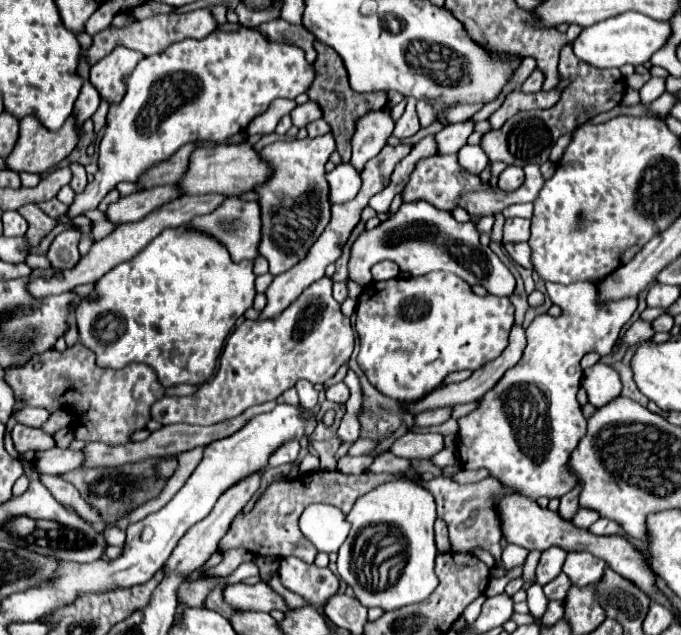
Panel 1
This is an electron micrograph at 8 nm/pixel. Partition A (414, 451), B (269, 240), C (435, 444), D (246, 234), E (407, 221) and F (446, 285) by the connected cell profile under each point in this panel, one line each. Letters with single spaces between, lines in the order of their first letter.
A C
B
D
E
F

